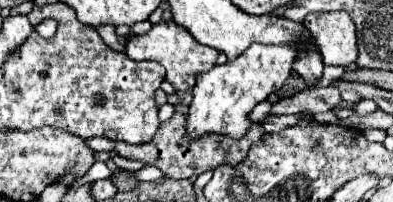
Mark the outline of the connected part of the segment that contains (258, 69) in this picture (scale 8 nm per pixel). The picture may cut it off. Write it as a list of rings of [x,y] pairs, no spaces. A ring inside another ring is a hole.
[[[251,44],[239,58],[233,62],[225,62],[223,66],[215,66],[205,74],[197,76],[197,84],[193,88],[193,102],[187,114],[187,132],[189,138],[199,140],[207,134],[229,136],[239,140],[247,134],[249,126],[249,112],[255,108],[257,102],[269,98],[269,94],[277,92],[291,74],[295,50],[289,46],[261,46]]]

